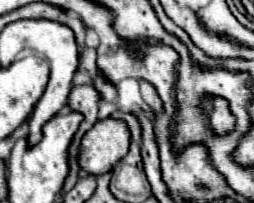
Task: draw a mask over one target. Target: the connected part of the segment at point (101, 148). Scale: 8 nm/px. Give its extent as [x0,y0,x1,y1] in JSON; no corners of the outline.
[79,117,131,175]

